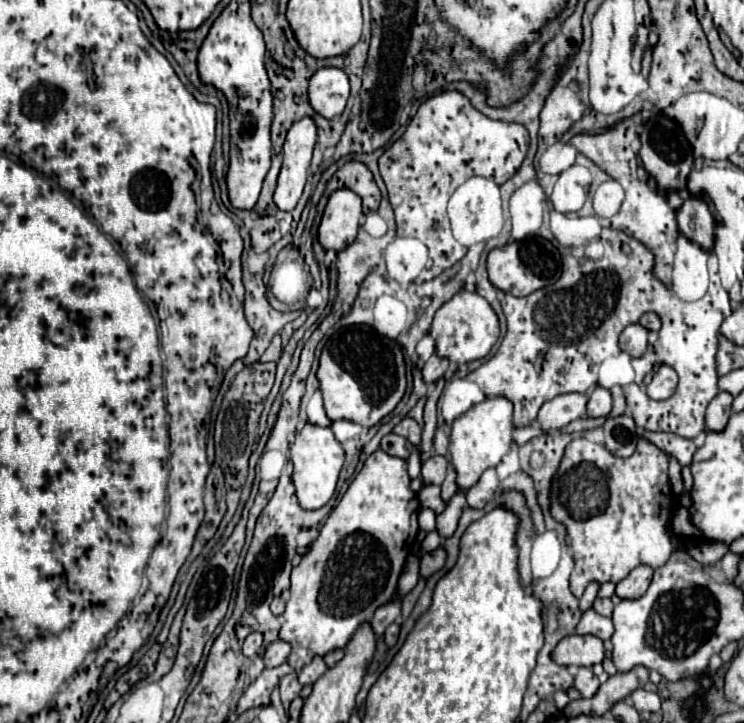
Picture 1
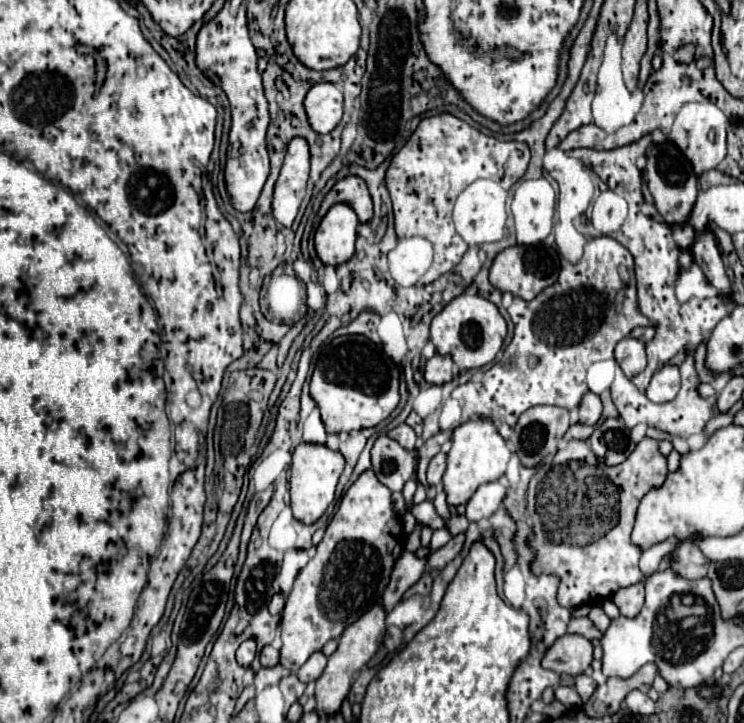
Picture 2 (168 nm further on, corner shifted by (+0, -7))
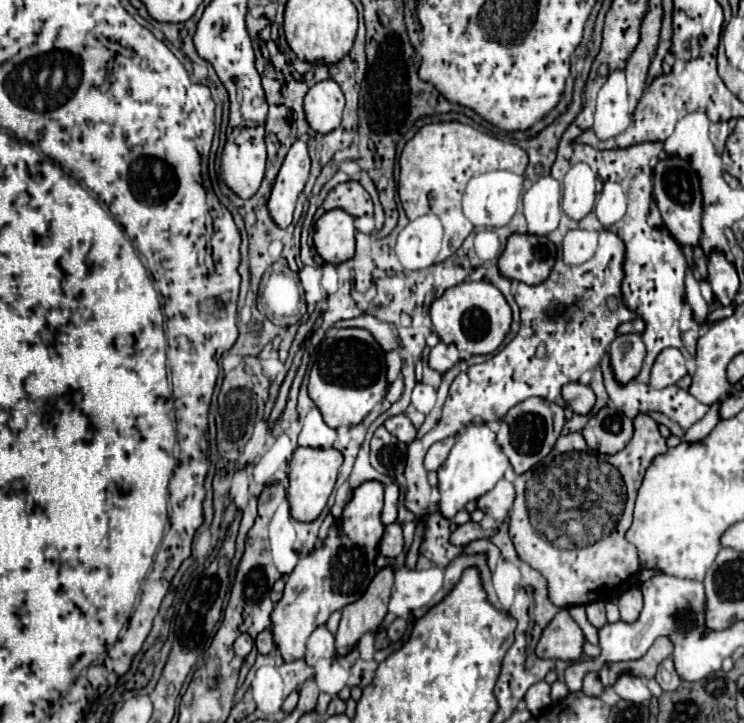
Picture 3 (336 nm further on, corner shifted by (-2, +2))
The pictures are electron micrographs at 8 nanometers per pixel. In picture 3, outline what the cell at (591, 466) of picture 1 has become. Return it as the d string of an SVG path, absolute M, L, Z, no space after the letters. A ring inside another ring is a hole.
M638 414L634 418L634 438L622 452L604 456L592 452L580 432L566 434L560 436L540 468L534 468L534 474L525 473L516 479L516 500L510 510L510 538L520 560L548 580L550 600L558 608L602 600L640 570L636 546L632 546L624 534L630 528L634 500L644 474L652 460L664 452L668 452L668 444L660 436L658 424L650 416ZM618 476L622 478L626 502L612 530L612 488L620 486Z

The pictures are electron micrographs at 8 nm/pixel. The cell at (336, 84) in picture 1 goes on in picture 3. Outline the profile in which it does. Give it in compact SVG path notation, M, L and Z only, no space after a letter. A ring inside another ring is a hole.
M322 80L314 84L304 98L304 112L310 128L320 134L328 134L342 122L344 94L334 80Z

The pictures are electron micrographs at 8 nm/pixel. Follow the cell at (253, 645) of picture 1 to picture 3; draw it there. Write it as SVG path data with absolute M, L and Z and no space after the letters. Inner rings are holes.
M240 634L240 636L236 638L236 642L234 642L234 652L236 652L240 658L246 658L246 656L250 654L252 646L254 646L252 636L250 636L250 634Z

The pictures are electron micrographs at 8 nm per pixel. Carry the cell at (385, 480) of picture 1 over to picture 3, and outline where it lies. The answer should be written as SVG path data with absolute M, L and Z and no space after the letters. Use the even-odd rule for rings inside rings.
M378 480L362 482L352 492L352 500L344 506L340 522L334 522L328 530L328 538L320 548L302 556L292 574L286 580L284 596L272 612L272 634L280 648L284 662L292 662L304 656L308 636L314 628L324 626L332 612L356 602L376 576L374 564L384 536L384 524L380 520L384 506L384 484Z

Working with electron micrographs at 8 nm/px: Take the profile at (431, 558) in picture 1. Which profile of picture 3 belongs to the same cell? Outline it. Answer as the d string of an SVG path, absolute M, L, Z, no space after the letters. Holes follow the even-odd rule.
M466 522L466 524L458 526L458 528L452 532L450 540L452 540L454 546L466 546L466 544L472 542L472 540L478 540L478 538L484 538L484 536L492 536L494 532L496 532L496 530L490 530L490 532L482 530L476 522Z

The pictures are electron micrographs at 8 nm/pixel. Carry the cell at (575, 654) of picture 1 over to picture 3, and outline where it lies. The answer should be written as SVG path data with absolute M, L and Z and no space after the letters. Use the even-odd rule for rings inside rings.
M560 610L544 630L536 646L536 656L564 662L578 662L584 652L582 650L584 642L586 638L580 626L570 618L568 610Z

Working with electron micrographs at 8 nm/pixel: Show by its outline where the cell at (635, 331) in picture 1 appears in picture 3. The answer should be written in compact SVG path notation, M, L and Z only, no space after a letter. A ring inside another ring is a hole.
M620 334L610 346L610 360L616 380L626 384L636 378L646 356L646 346L640 334Z

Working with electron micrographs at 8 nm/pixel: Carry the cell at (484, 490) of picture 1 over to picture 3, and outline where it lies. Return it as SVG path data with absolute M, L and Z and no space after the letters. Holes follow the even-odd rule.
M502 478L492 490L480 496L476 504L484 514L490 514L500 524L510 514L512 502L514 502L514 484Z

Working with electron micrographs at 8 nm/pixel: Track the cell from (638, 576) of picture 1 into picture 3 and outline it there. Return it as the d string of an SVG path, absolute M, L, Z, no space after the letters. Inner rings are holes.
M628 588L626 592L622 592L618 598L618 606L620 606L620 618L624 622L634 622L642 610L640 588Z

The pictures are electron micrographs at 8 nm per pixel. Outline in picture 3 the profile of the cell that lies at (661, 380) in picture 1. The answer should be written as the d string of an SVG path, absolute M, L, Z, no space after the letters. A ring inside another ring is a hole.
M666 348L658 354L654 366L652 366L652 376L650 376L650 386L652 388L666 388L676 384L682 376L686 376L686 366L684 366L684 356L676 348Z

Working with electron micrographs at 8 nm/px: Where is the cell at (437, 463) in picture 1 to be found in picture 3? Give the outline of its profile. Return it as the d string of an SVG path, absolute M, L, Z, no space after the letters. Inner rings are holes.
M446 438L446 440L440 440L440 442L432 444L432 448L428 450L426 460L424 460L426 470L438 470L446 462L452 446L454 446L454 438Z

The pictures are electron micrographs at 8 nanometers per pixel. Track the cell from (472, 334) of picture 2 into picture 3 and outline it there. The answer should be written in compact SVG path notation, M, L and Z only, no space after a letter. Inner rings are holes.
M464 280L462 284L448 288L442 298L432 304L430 318L444 344L456 344L456 348L468 354L492 354L510 330L512 310L502 292L488 280Z

